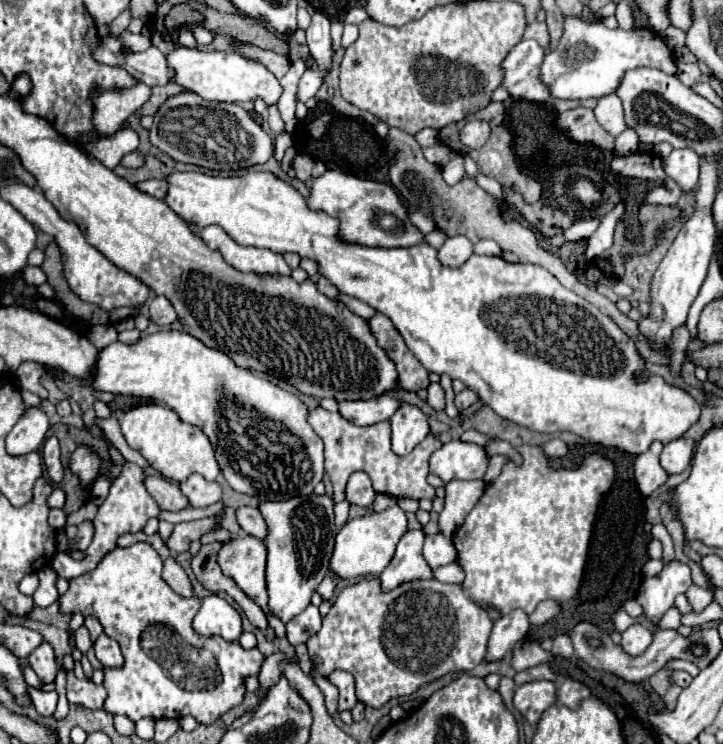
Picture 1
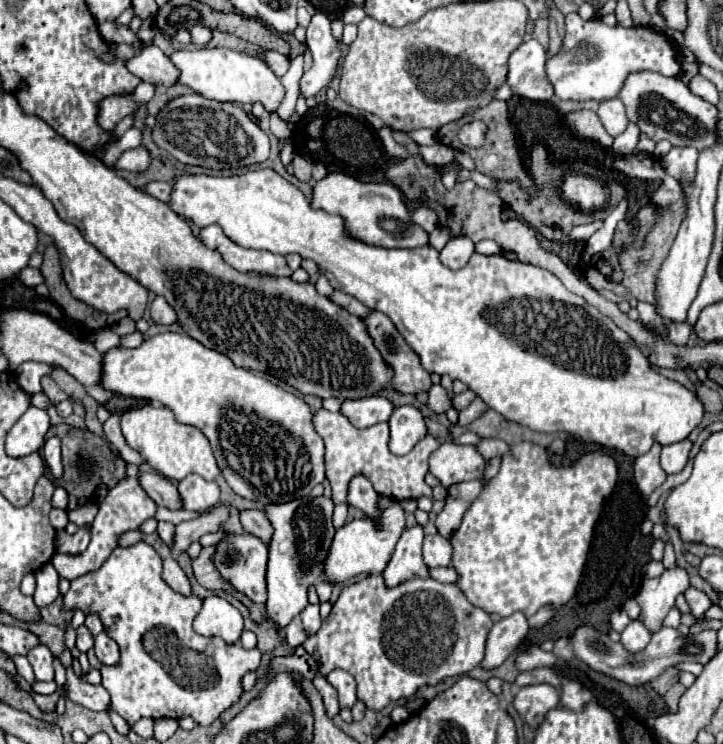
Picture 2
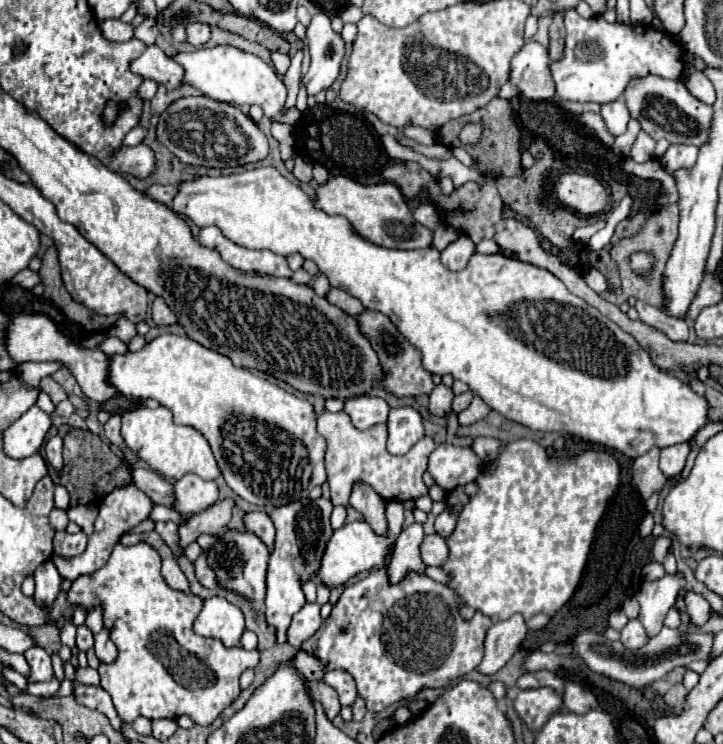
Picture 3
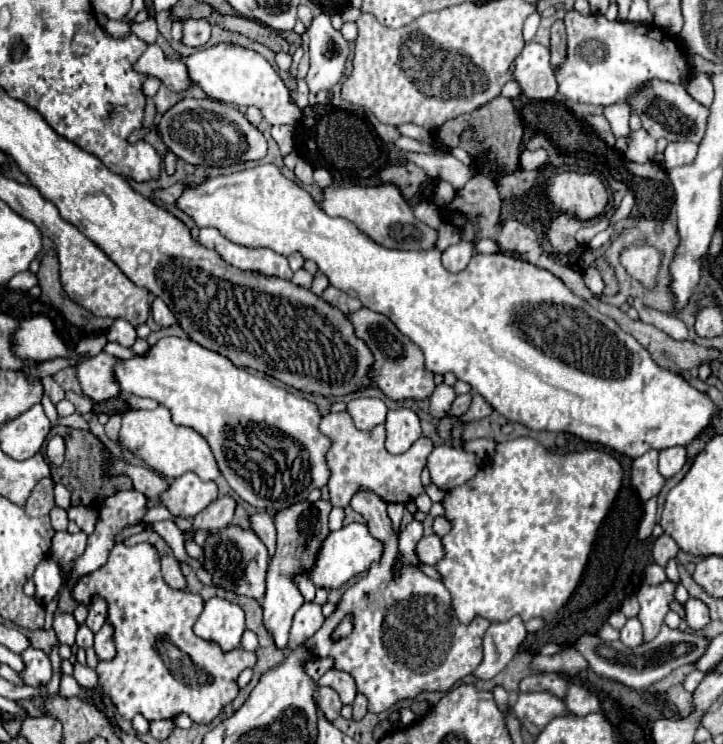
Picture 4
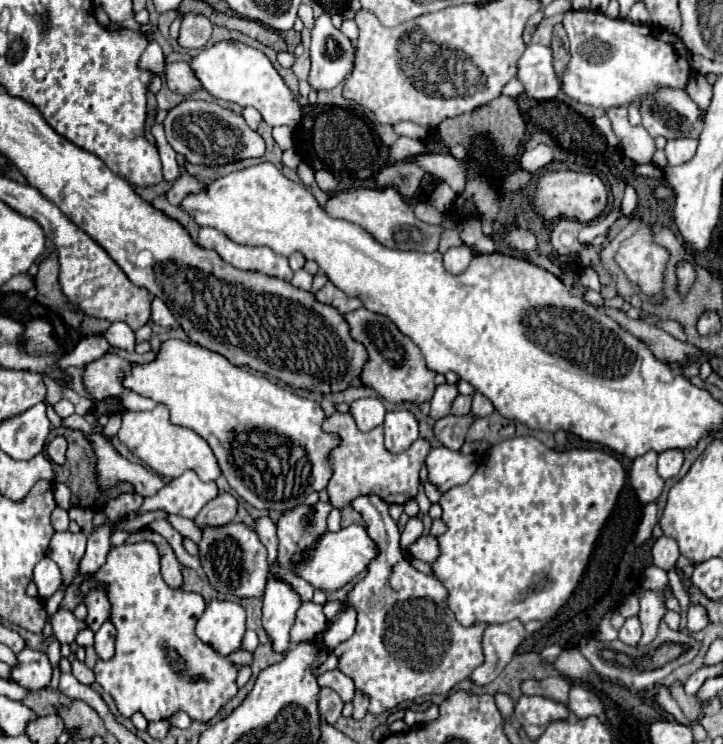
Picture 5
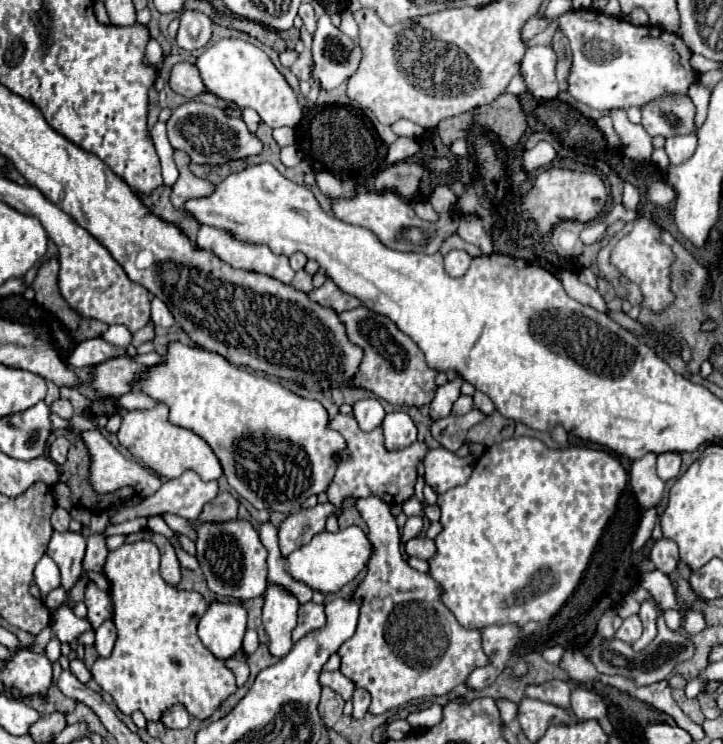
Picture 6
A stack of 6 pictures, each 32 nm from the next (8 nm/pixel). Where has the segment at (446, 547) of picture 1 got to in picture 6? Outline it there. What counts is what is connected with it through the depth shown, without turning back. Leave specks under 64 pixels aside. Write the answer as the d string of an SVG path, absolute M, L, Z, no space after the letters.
M416 536L408 542L404 542L404 552L408 556L416 556L420 560L428 560L434 552L436 552L436 546L434 546L434 540L426 538L426 536Z

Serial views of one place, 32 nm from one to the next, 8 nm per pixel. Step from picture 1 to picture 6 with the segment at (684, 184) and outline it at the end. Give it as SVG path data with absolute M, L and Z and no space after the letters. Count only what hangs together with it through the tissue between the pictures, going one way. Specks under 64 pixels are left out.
M696 134L668 136L664 148L670 156L670 164L680 164L680 162L688 160L692 156L692 152L696 150Z

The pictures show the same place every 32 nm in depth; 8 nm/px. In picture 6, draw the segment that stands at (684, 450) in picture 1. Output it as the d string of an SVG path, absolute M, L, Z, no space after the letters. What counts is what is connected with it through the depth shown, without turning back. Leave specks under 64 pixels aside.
M676 452L660 454L660 456L658 456L658 464L656 464L656 474L658 474L664 482L668 482L670 478L676 478L676 476L678 476L680 464L682 464L680 454L676 454Z

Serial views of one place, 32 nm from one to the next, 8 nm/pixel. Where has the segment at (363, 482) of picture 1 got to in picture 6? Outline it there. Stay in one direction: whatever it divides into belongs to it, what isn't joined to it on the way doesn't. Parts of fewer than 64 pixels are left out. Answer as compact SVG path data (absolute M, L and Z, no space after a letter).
M358 498L356 508L362 514L368 526L368 540L372 544L372 556L368 560L368 574L356 588L354 596L362 598L360 620L356 634L346 640L338 654L342 656L340 672L348 676L356 686L366 688L372 694L370 712L384 714L392 708L398 708L404 702L422 698L422 696L444 696L462 684L474 668L486 666L488 656L480 646L480 630L466 630L458 624L458 620L448 612L448 608L440 602L440 586L428 574L422 574L406 564L406 558L400 548L400 534L390 512L390 506L380 498Z

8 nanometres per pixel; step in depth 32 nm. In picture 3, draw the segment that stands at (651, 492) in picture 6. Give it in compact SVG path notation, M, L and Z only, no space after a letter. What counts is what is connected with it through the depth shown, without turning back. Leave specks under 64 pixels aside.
M652 448L644 456L636 458L632 464L632 482L644 500L662 490L662 486L666 484L666 476L658 468L658 454L660 450Z

